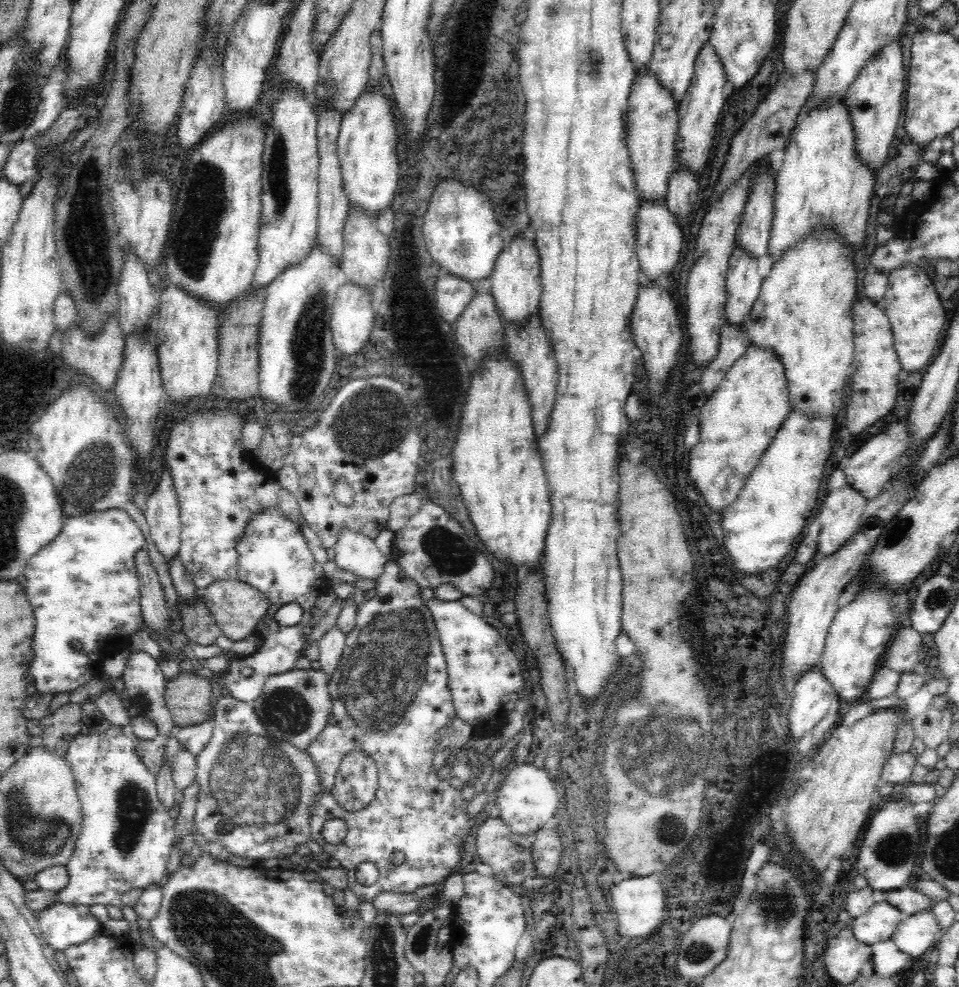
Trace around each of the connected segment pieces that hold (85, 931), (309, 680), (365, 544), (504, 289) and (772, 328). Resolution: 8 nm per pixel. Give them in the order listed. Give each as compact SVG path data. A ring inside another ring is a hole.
M58 903L36 916L46 943L56 952L83 944L102 931L88 906Z
M323 668L290 669L288 672L280 672L269 676L265 680L262 694L252 701L254 713L266 730L266 734L278 742L286 741L300 750L307 750L308 745L322 732L326 726L326 720L330 716L331 704L328 695L329 676Z
M342 526L334 542L334 561L337 568L351 572L358 579L377 581L383 574L386 555L380 552L374 539Z
M524 232L514 236L509 246L504 246L498 254L488 280L496 308L504 314L504 318L507 318L509 322L515 322L516 326L520 326L534 312L539 312L542 294L541 266L535 241L528 240L524 236Z
M824 229L815 233L812 238L806 238L798 246L788 249L771 268L769 275L763 278L758 298L752 304L742 328L750 345L772 351L782 363L790 410L814 419L830 417L835 420L836 414L842 410L844 386L854 358L851 308L857 297L856 270L850 249L836 231Z

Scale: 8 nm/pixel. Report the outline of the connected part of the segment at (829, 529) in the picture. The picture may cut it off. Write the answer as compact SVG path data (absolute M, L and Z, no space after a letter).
M836 480L824 500L824 506L818 510L821 524L817 538L819 558L836 552L855 534L867 502L857 488Z

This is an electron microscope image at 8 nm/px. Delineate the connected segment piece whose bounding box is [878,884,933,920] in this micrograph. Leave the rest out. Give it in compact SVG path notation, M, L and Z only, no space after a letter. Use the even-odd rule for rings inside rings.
M904 884L896 890L886 890L878 893L878 898L888 902L901 913L902 919L909 918L922 910L932 910L930 898L916 891L916 888Z

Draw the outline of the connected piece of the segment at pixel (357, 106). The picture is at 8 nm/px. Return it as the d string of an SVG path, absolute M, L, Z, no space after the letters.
M364 89L362 95L344 112L339 137L337 138L337 153L341 160L341 173L346 196L351 207L361 208L369 215L376 217L380 210L394 202L394 193L400 178L400 164L396 155L398 132L390 102L378 90Z

